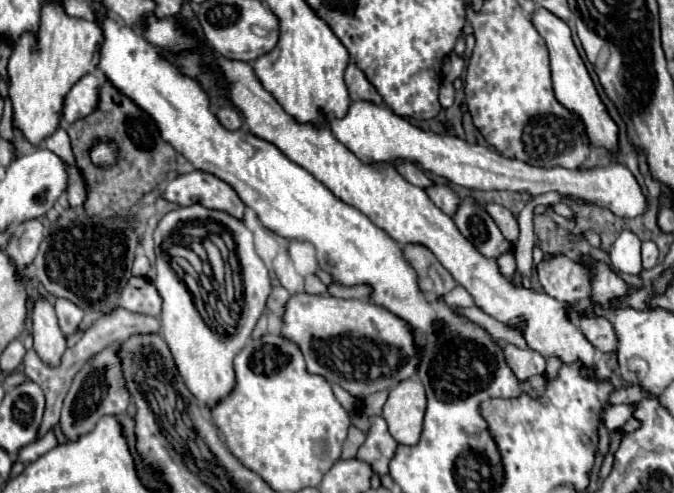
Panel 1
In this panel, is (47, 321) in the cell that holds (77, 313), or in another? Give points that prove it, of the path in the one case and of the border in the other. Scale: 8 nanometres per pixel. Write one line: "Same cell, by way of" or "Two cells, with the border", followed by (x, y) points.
Two cells, with the border (53, 302), (54, 309), (56, 310), (59, 328), (66, 337)

